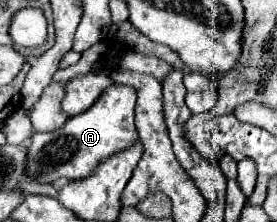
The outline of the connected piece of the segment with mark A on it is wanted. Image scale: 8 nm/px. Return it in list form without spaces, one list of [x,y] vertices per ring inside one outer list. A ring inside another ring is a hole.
[[[113,85],[99,97],[99,101],[91,109],[71,117],[67,125],[49,133],[31,133],[31,145],[27,147],[25,177],[41,185],[53,185],[57,179],[79,181],[89,177],[99,163],[139,141],[133,123],[135,101],[137,93],[133,87]]]

